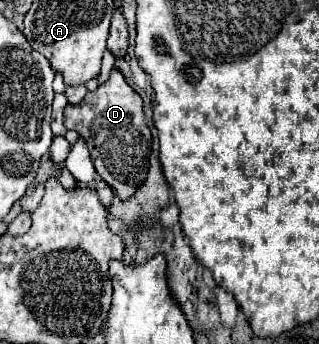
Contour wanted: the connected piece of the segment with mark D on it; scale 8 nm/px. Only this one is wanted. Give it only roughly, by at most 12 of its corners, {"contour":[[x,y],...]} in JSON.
{"contour":[[118,69],[66,107],[122,201],[146,181],[152,135]]}

